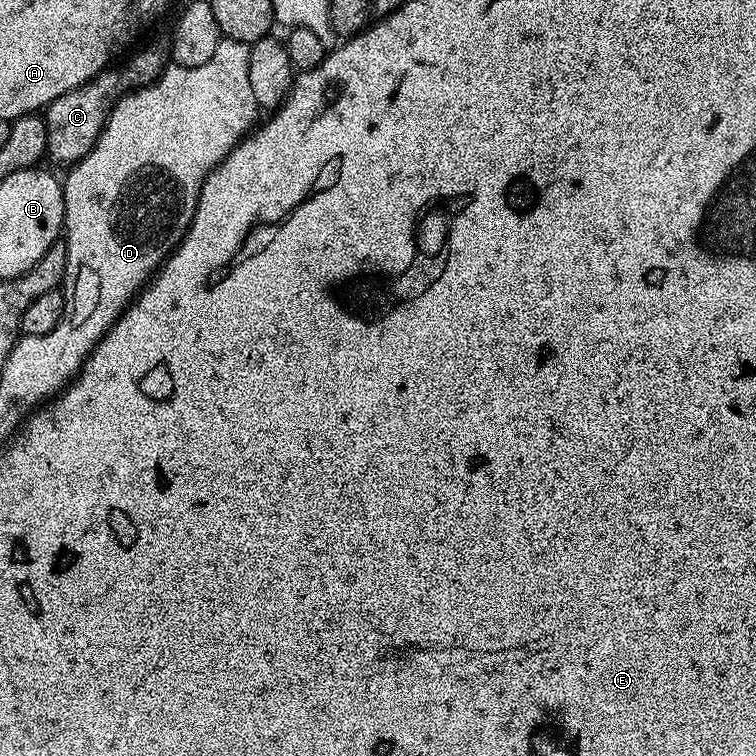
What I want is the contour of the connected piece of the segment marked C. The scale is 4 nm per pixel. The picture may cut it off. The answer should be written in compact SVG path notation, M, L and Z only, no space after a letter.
M148 48L145 52L136 52L124 65L121 66L120 72L112 72L113 70L105 70L99 72L93 80L86 82L82 86L78 86L74 90L70 90L66 94L62 94L62 98L54 98L54 102L48 105L43 113L46 122L46 130L48 131L48 156L56 159L63 166L71 166L76 164L90 152L96 144L96 139L102 134L104 124L108 120L108 115L112 113L112 107L121 96L125 95L129 90L144 87L145 84L153 84L155 80L164 73L166 67L166 56L159 52L156 48Z

